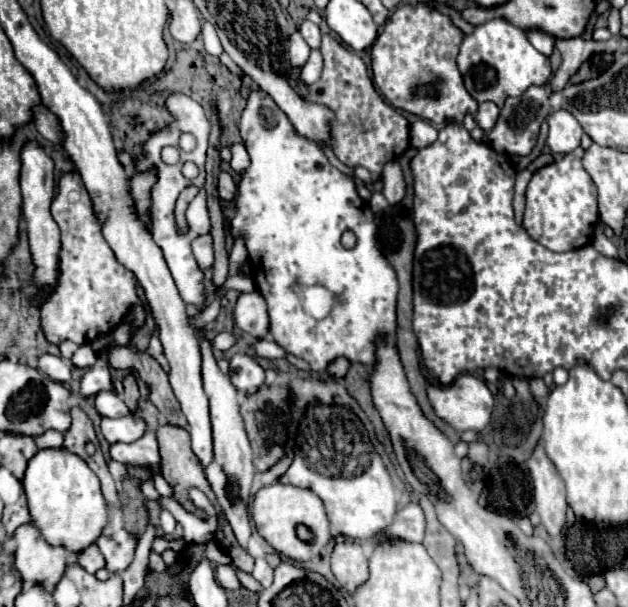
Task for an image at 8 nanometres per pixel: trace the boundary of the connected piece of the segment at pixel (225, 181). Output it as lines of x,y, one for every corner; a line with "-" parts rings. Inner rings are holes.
221,172
221,174
219,174
219,196
221,196
225,202
231,202
231,200
235,198
235,192
237,192
237,186
235,186
231,174

